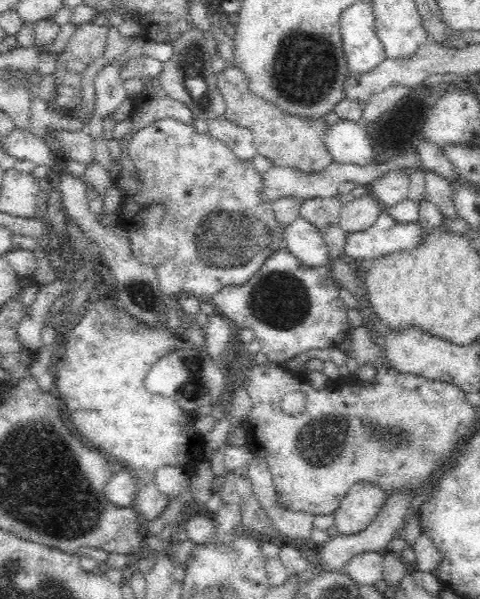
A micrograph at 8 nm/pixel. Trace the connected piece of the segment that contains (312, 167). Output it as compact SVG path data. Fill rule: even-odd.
M230 65L219 75L217 85L225 98L224 116L234 124L247 128L253 136L258 155L270 158L276 167L298 169L300 172L316 173L334 162L325 143L329 123L324 119L306 119L284 113L276 107L252 95L248 91L248 79L240 69Z

